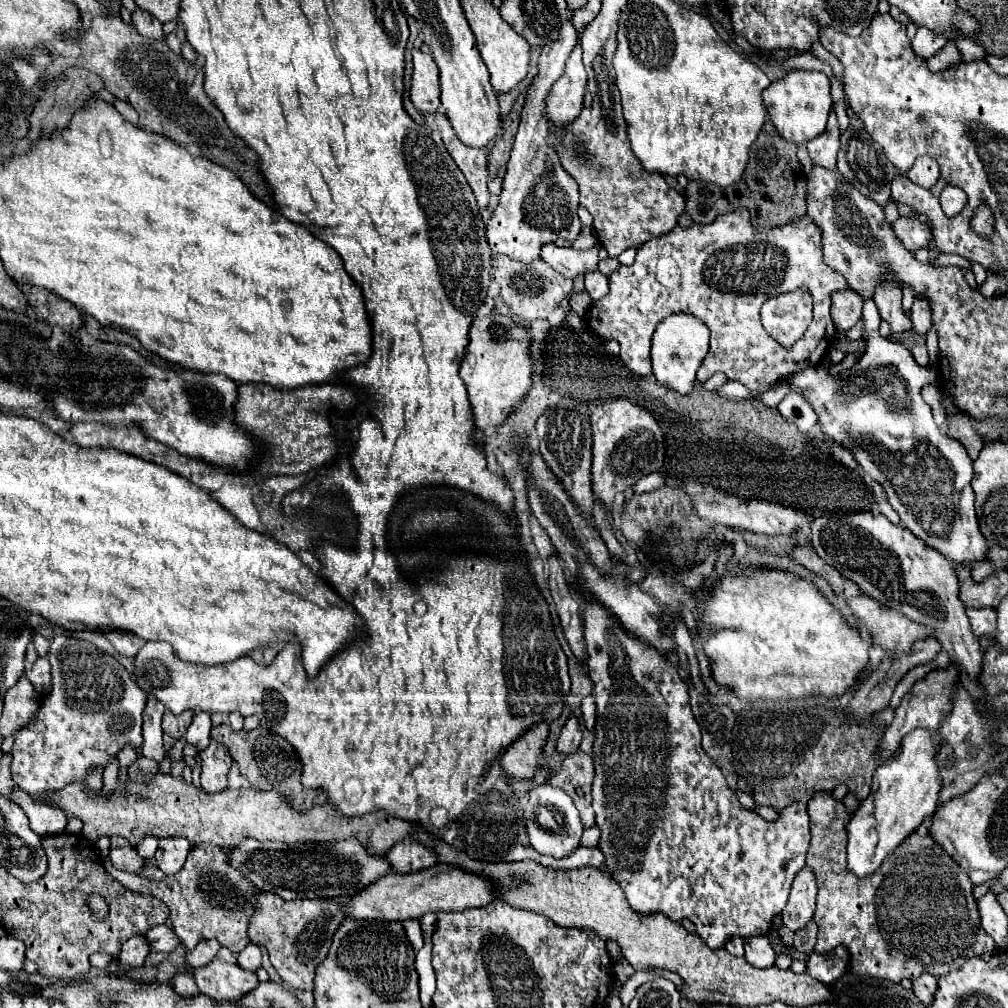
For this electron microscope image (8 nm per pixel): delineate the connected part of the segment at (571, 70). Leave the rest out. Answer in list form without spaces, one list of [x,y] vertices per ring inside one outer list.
[[[576,46],[566,62],[566,72],[552,86],[546,100],[546,116],[552,128],[560,128],[574,120],[582,110],[586,92],[586,70],[582,64],[582,48]]]

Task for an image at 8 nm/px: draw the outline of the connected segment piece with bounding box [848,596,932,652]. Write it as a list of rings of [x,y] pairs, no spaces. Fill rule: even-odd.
[[[870,596],[850,600],[848,606],[858,620],[864,620],[872,642],[884,646],[886,650],[908,652],[912,642],[932,634],[932,630],[908,620],[896,610],[880,610],[878,602]]]

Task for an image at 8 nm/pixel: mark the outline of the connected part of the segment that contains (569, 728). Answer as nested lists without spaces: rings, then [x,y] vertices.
[[[570,716],[558,738],[558,752],[566,754],[566,756],[576,752],[576,748],[580,746],[580,740],[582,740],[582,726],[580,726],[578,718]]]

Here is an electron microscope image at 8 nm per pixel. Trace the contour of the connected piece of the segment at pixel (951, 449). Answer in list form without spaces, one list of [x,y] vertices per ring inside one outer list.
[[[872,298],[864,300],[862,318],[866,324],[864,338],[868,338],[868,350],[860,358],[860,362],[852,370],[848,370],[848,374],[832,378],[828,376],[828,370],[824,366],[810,366],[796,372],[790,382],[806,390],[806,400],[814,406],[818,414],[818,428],[834,438],[838,444],[848,448],[856,456],[862,470],[882,484],[890,506],[898,512],[902,524],[914,536],[918,536],[924,544],[938,550],[954,564],[974,566],[976,562],[988,560],[988,542],[978,528],[974,512],[974,492],[970,488],[974,476],[972,460],[958,440],[950,438],[944,430],[936,426],[930,406],[920,396],[920,390],[924,386],[936,384],[938,366],[918,366],[908,348],[904,348],[900,342],[884,340],[878,334],[880,314]]]

